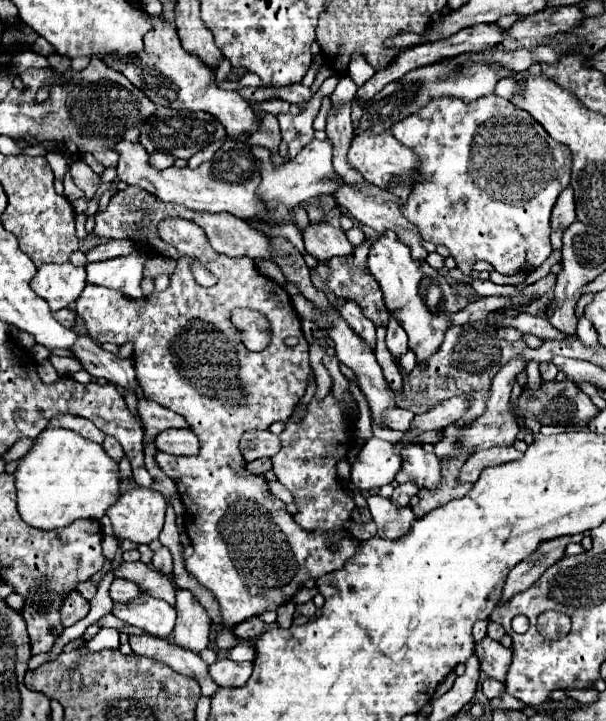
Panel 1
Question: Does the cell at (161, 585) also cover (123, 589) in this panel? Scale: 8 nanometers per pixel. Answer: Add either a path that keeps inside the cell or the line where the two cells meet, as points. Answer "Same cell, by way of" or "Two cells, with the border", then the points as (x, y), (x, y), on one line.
Two cells, with the border (115, 579), (131, 580), (132, 582), (134, 582), (134, 584), (137, 584), (140, 587), (140, 590), (142, 590), (143, 593)

